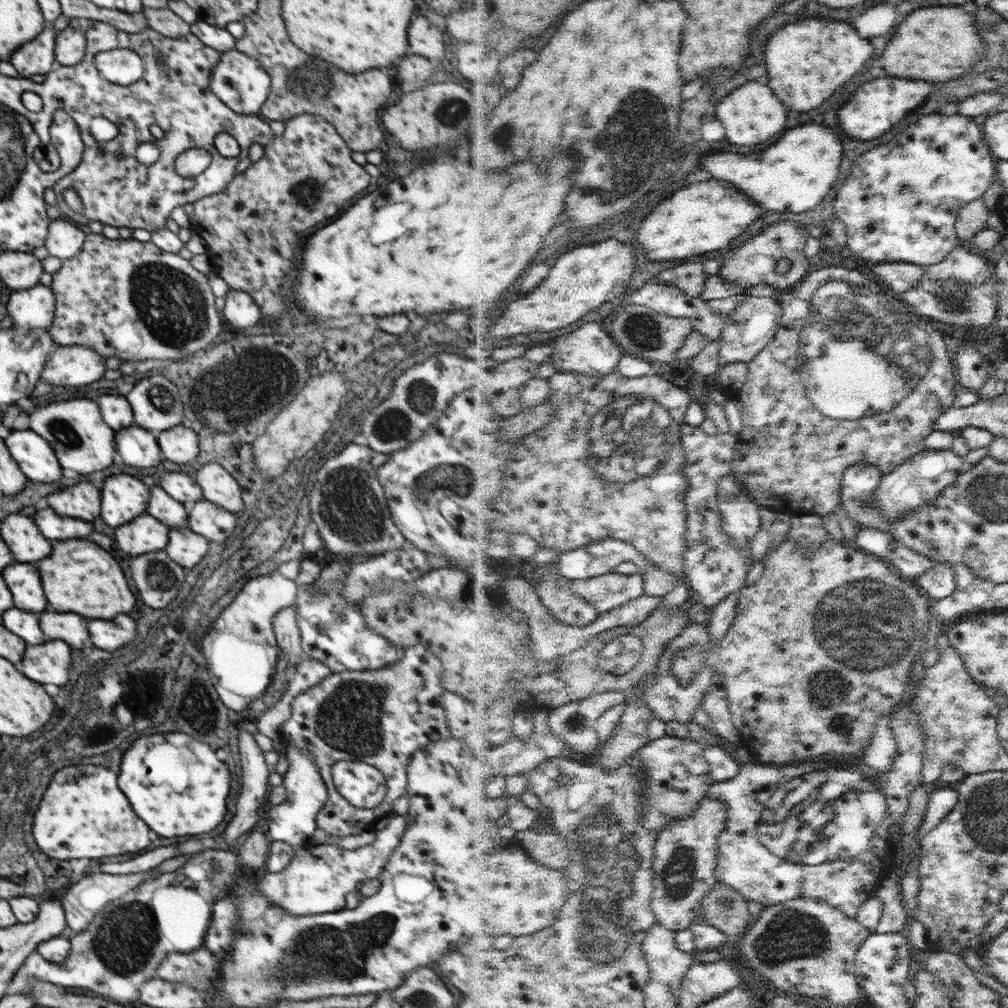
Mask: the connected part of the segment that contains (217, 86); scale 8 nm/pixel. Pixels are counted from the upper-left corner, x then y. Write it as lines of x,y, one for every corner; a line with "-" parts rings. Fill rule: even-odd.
235,48
220,52
218,64
213,66
210,86
212,92
236,114
259,115
270,92
271,78
264,67
248,54

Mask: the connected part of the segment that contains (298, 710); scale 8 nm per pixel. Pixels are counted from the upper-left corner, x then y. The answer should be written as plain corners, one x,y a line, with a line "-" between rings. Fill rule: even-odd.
417,645
405,648
398,670
368,670
368,672
344,671
332,673
316,686
292,698
291,715
283,726
283,740
286,748
294,745
306,749
315,760
320,776
324,779
328,798
317,814
317,826
334,837
352,836
370,830
382,817
394,812
394,801
407,794
407,768
410,757
430,742
448,738
449,726
445,712
438,702
442,702
442,663
438,661
430,647
-
340,760
364,762
374,766
386,779
387,793
376,808
356,808
339,792
333,783
330,770

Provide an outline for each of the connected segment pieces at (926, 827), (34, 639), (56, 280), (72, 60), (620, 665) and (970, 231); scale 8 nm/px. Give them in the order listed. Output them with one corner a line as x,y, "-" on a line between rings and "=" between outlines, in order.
945,784
945,787
936,787
935,791
930,793
928,810
918,829
919,842
929,830
932,830
937,824
940,824
940,821
949,812
952,812
957,802
957,789
952,785
=
10,608
2,614
2,624
10,632
20,636
26,644
48,642
48,638
40,630
38,614
30,614
30,612
24,612
24,610
18,610
18,608
=
88,233
88,235
85,235
81,251
76,256
63,260
61,267
53,274
50,288
55,296
55,317
53,323
47,329
47,333
53,338
53,341
62,346
89,346
106,359
110,358
110,356
116,356
121,361
130,360
140,363
144,358
149,358
155,362
180,358
181,356
192,354
192,352
208,348
215,344
217,342
216,338
222,330
221,314
218,313
218,310
214,306
215,296
209,286
207,275
194,269
190,265
190,261
182,258
178,253
167,253
159,249
152,241
140,242
133,238
123,239
122,237
111,240
102,235
102,233
=
70,25
58,31
55,42
58,67
70,68
83,59
87,49
86,31
85,26
74,29
=
635,634
616,638
602,652
602,669
614,675
624,676
641,662
643,641
=
983,197
962,206
955,223
957,238
961,244
971,241
977,232
987,227
988,215
990,211
986,208

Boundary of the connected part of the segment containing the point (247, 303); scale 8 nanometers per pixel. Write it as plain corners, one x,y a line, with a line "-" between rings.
230,289
225,295
222,314
236,328
254,326
262,315
259,306
247,292
234,289

